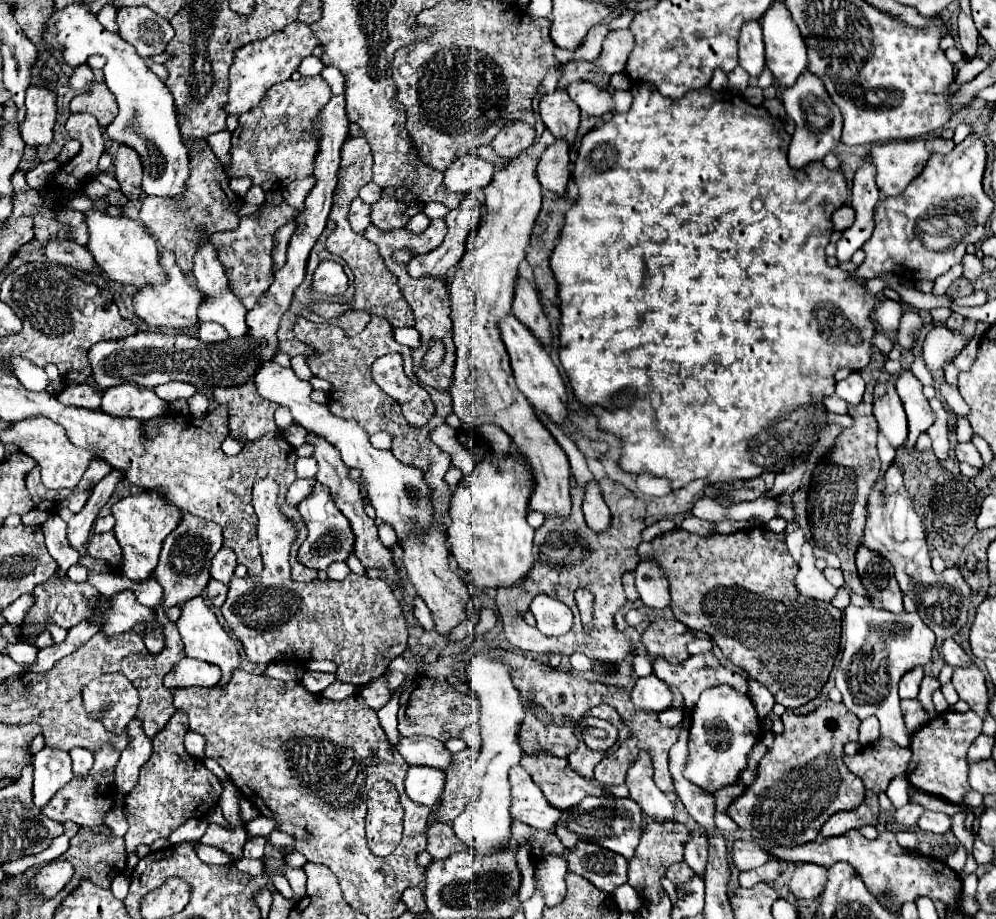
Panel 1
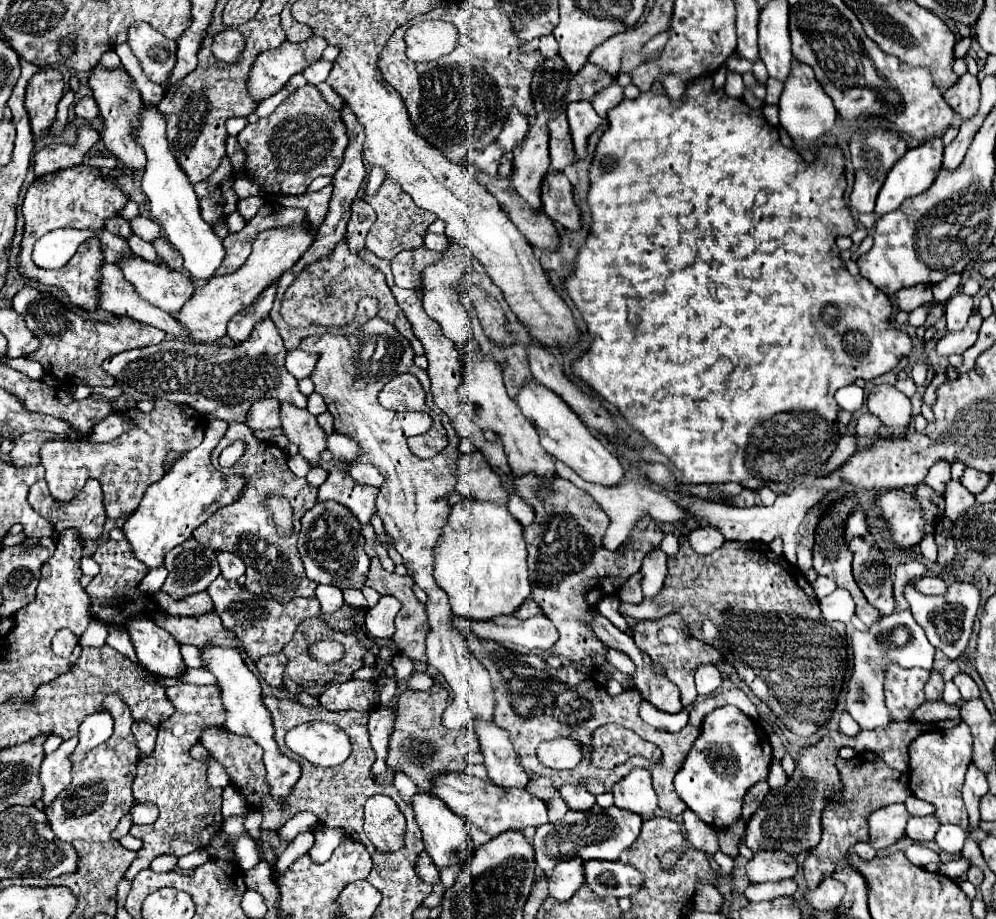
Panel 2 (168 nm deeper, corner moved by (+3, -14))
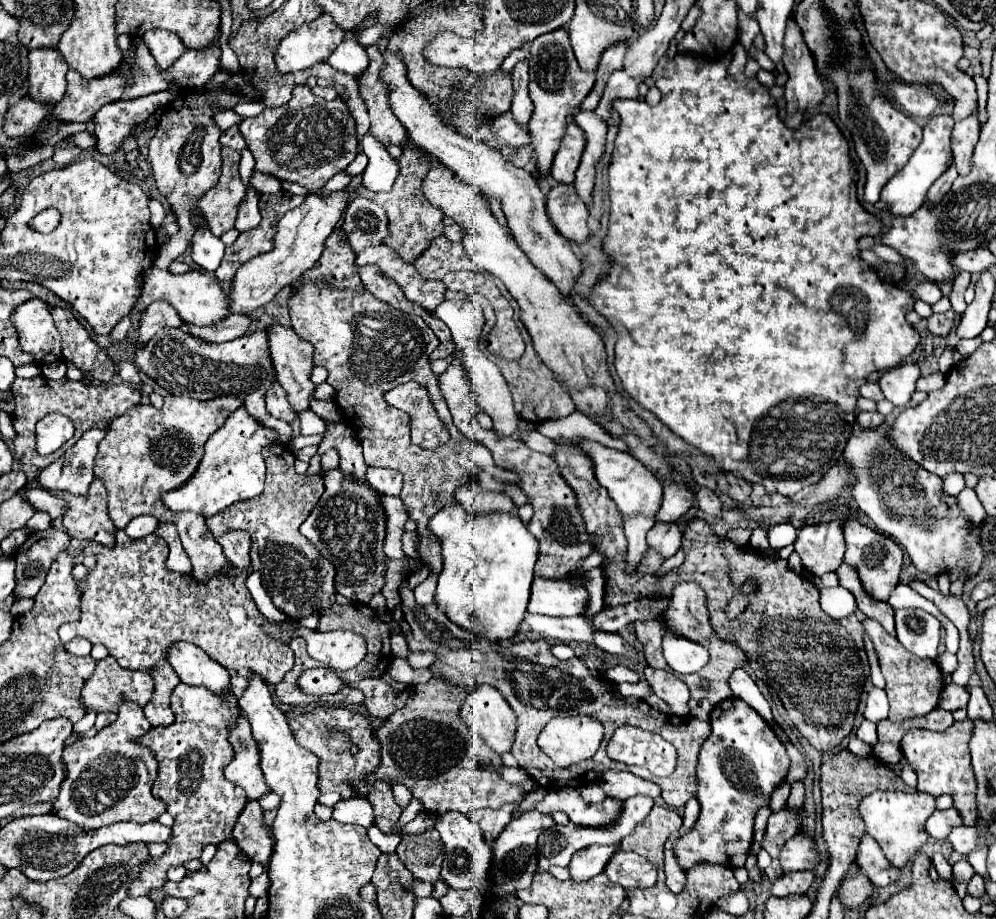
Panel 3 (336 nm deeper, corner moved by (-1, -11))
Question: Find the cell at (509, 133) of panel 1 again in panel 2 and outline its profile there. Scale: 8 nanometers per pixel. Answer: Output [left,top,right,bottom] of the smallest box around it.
[497,107,529,155]

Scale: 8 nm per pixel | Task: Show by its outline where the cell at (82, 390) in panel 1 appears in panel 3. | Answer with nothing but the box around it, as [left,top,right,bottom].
[13,376,141,468]

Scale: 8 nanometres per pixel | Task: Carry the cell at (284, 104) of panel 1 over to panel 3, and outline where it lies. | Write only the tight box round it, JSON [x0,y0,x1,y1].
[239,84,359,192]

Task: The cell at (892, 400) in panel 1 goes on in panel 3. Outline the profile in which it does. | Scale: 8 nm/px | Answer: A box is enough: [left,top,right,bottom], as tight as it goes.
[879,362,919,406]

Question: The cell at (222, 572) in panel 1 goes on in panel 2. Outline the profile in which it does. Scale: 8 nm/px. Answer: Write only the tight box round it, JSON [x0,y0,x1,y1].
[217,553,245,579]

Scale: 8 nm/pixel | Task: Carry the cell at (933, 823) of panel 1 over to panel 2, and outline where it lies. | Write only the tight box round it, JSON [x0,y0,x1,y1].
[935,825,967,853]

